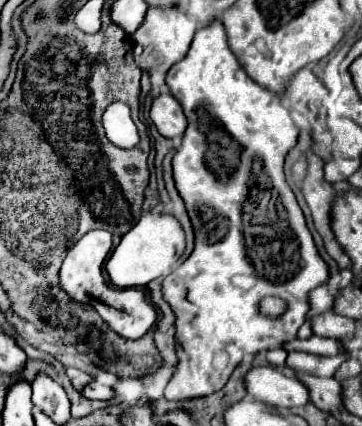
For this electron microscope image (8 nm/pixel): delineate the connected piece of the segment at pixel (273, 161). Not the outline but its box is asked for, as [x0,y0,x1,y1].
[163,21,329,401]

